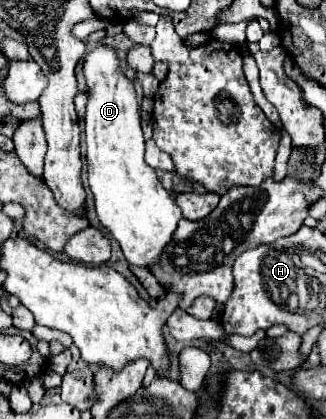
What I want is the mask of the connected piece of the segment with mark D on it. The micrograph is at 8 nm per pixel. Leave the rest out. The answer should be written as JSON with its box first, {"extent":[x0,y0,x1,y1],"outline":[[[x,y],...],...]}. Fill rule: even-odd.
{"extent":[83,46,181,268],"outline":[[[97,46],[85,56],[83,74],[89,86],[85,114],[85,142],[89,188],[95,196],[95,210],[101,226],[119,242],[131,266],[155,268],[165,246],[173,240],[181,210],[173,196],[161,186],[155,170],[145,164],[145,140],[139,120],[139,104],[133,84],[119,68],[117,52],[111,46]]]}

